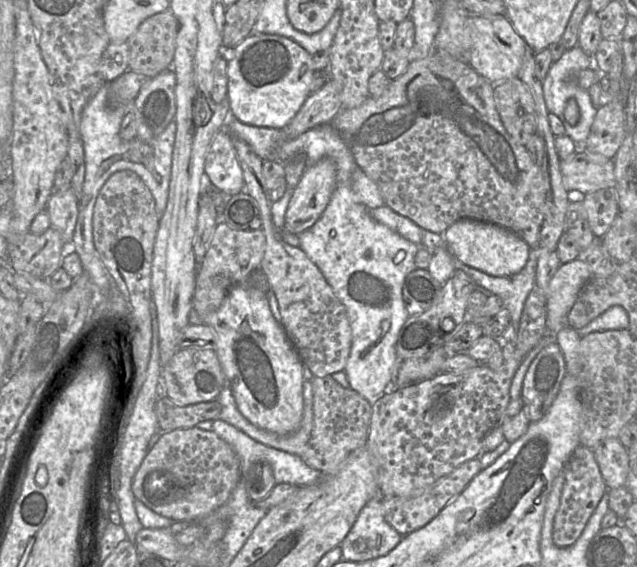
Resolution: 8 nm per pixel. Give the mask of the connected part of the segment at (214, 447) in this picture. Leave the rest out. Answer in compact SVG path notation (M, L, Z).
M198 428L162 432L134 475L132 492L155 513L175 521L211 513L230 498L241 479L241 463L228 443L215 432Z

